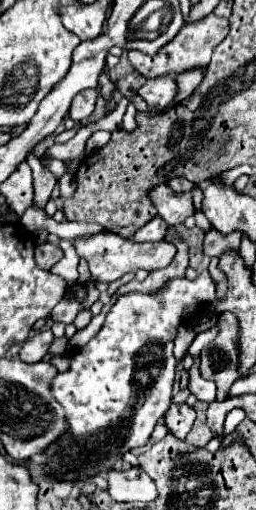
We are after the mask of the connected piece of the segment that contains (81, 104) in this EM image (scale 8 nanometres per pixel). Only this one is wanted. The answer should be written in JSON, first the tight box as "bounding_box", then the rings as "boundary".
{"bounding_box":[69,90,97,122],"boundary":[[[95,90],[79,92],[73,98],[73,104],[71,104],[71,110],[69,110],[69,118],[75,120],[75,122],[79,122],[79,120],[91,116],[91,112],[95,108],[95,100],[97,100],[97,92]]]}

